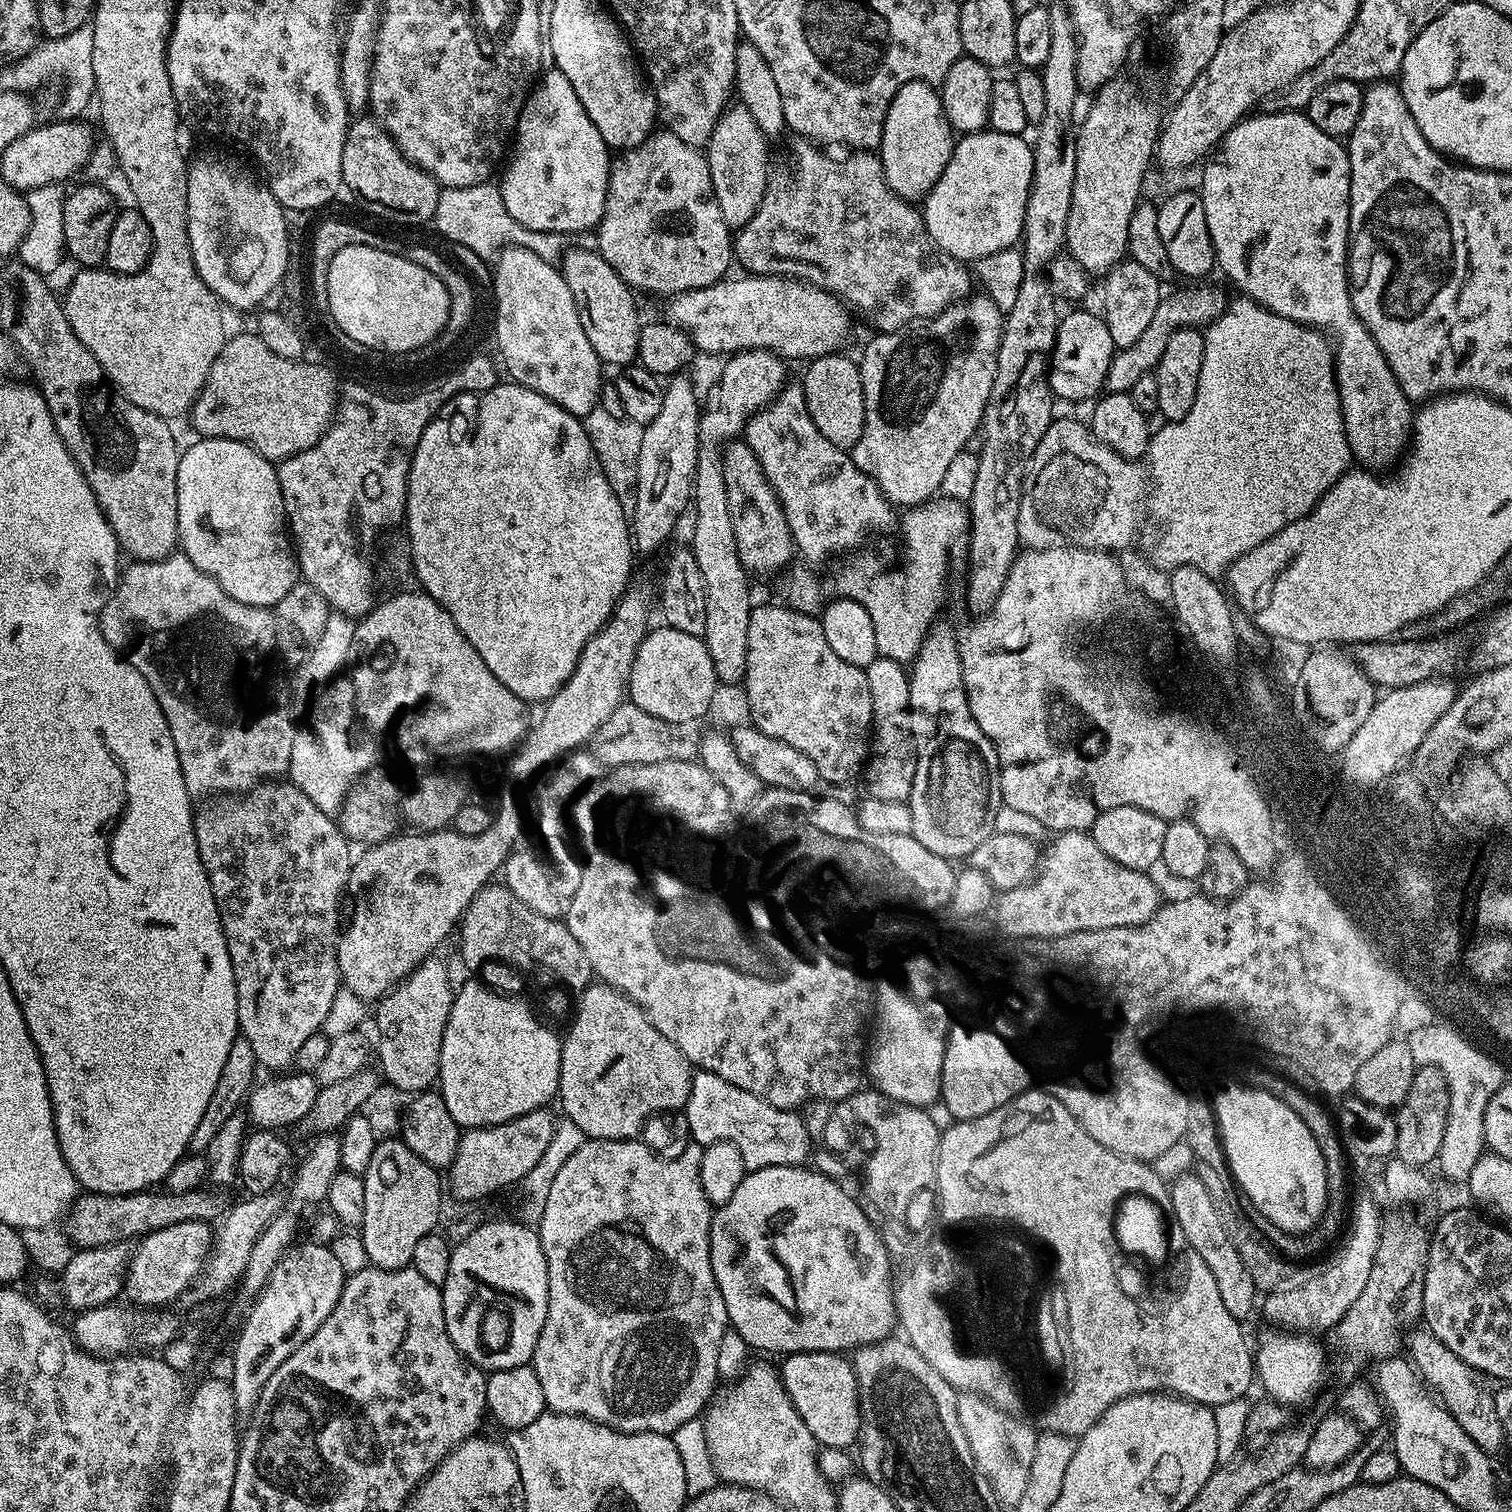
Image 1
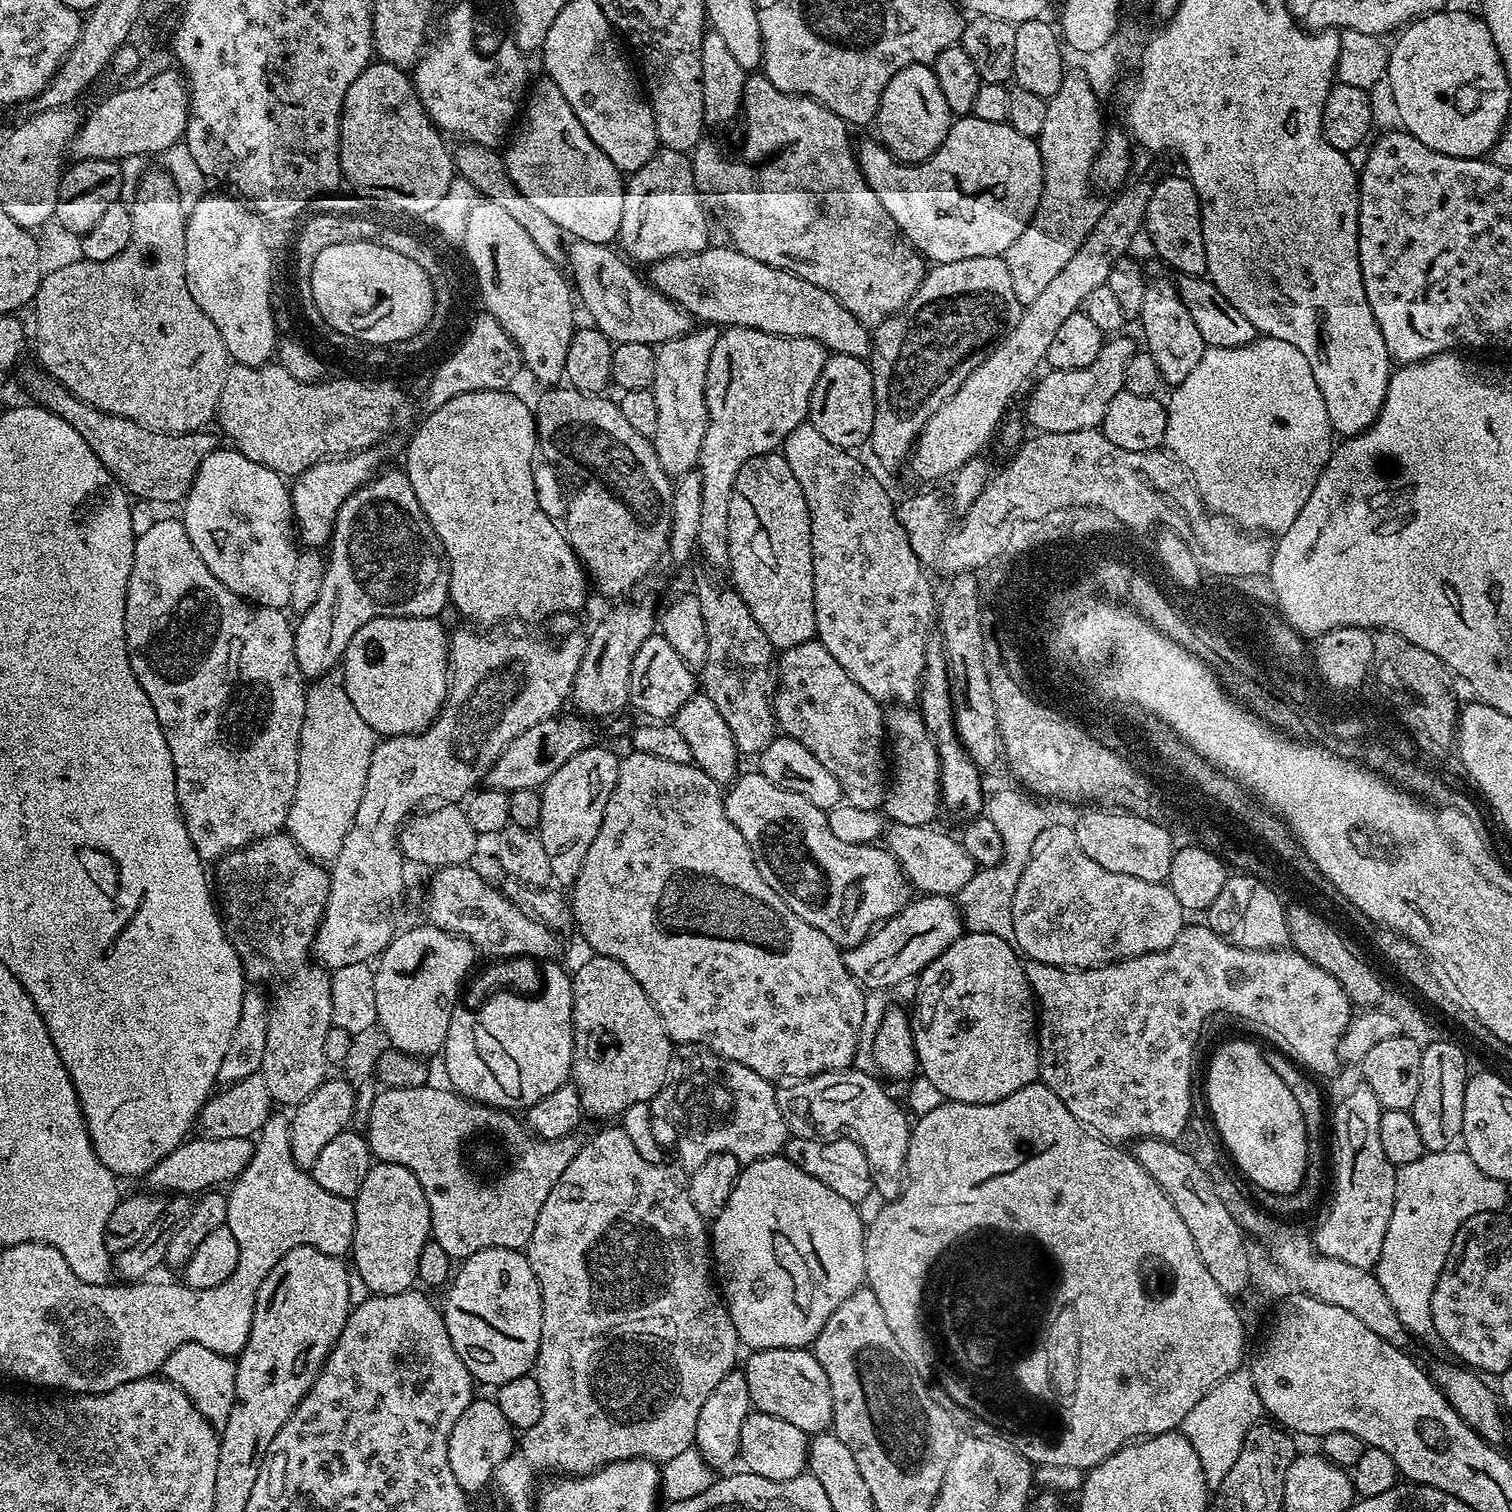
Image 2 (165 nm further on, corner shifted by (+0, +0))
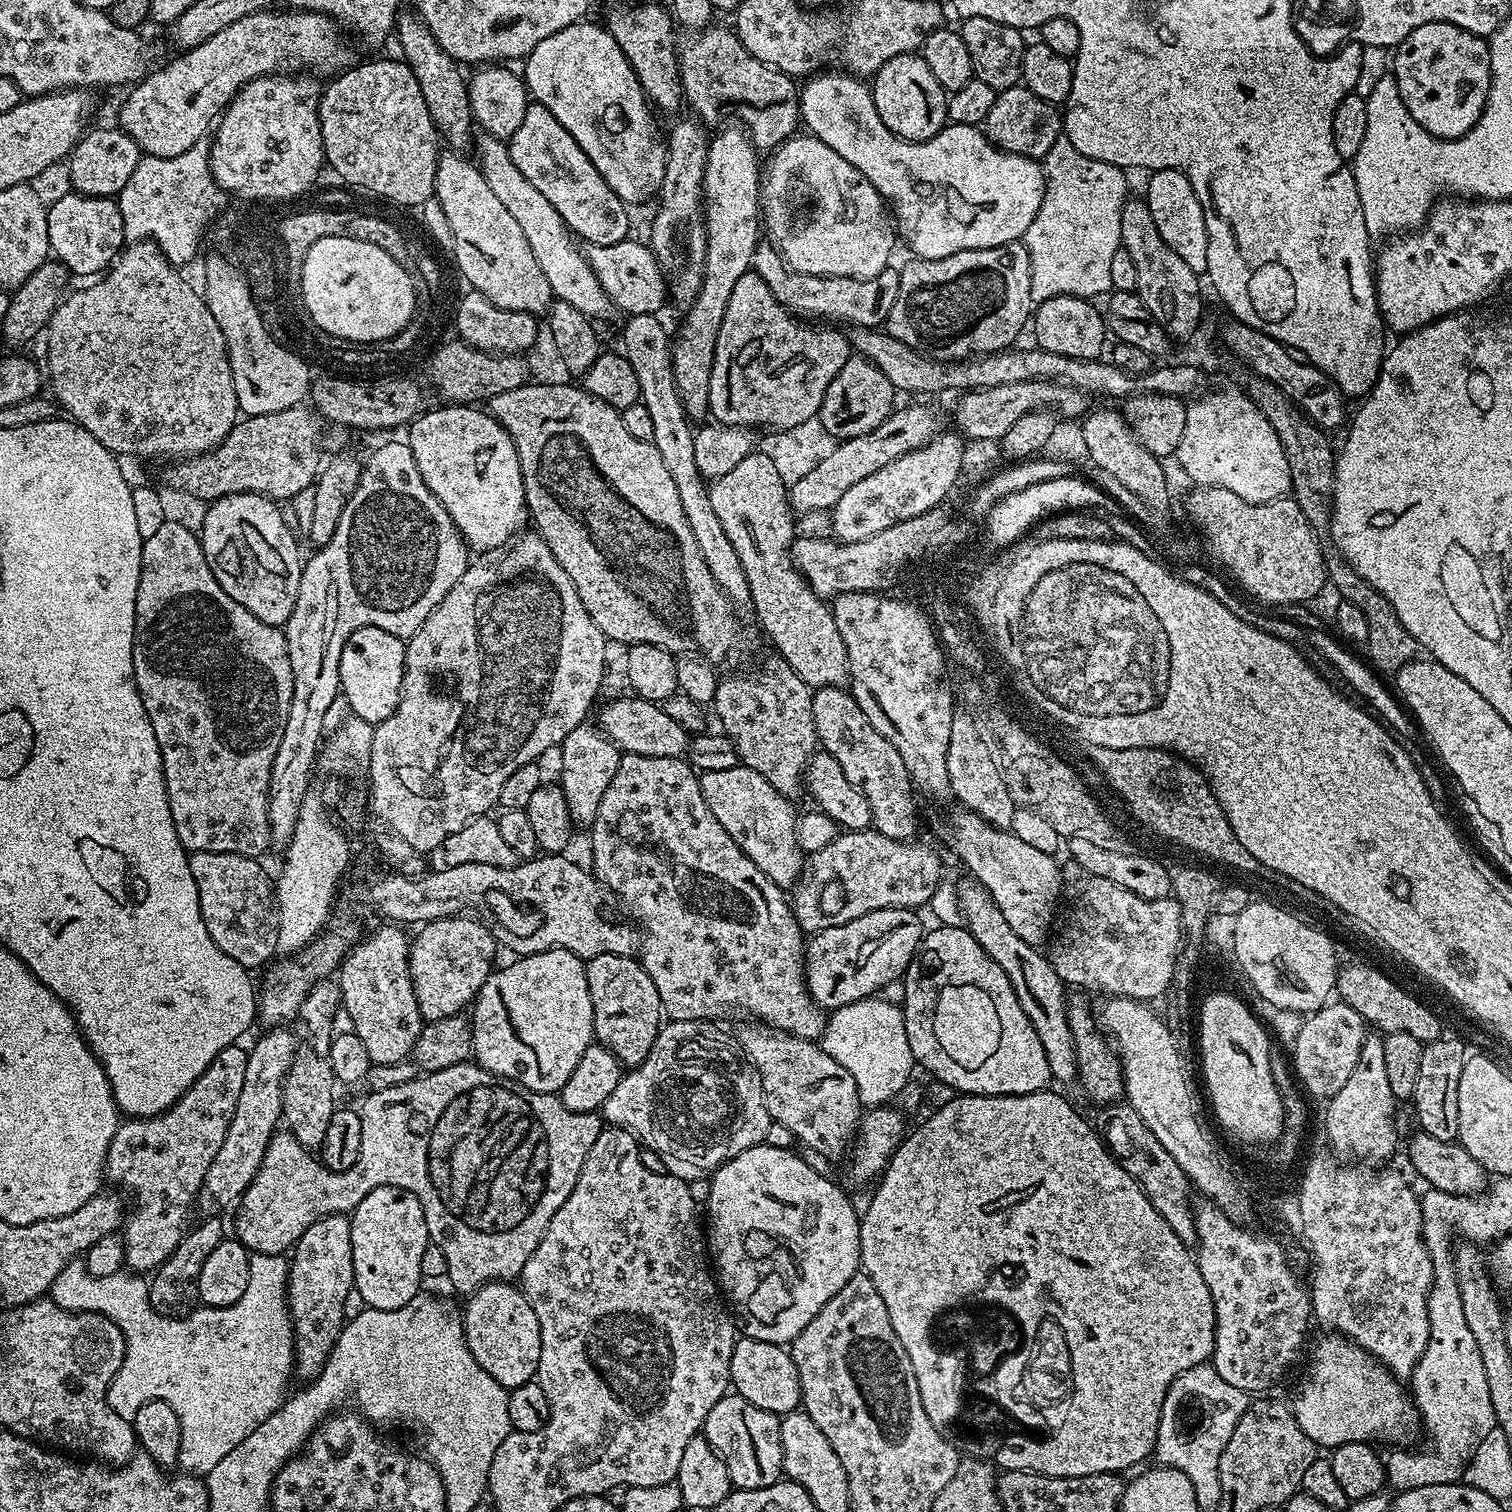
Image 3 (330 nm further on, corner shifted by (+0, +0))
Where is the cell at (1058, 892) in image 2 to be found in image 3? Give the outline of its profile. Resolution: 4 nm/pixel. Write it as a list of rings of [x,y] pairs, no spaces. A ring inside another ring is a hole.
[[[1080,874],[1077,877],[1077,880],[1072,884],[1072,905],[1068,908],[1068,917],[1065,918],[1064,925],[1060,928],[1060,933],[1058,933],[1058,928],[1058,931],[1051,937],[1050,943],[1046,948],[1047,958],[1054,966],[1058,978],[1064,981],[1065,985],[1072,987],[1073,984],[1076,987],[1073,989],[1076,990],[1084,990],[1080,988],[1098,988],[1108,992],[1106,994],[1109,994],[1111,997],[1129,996],[1131,1000],[1141,1002],[1156,1002],[1152,1001],[1156,999],[1159,1001],[1171,985],[1171,975],[1174,974],[1175,958],[1180,953],[1182,937],[1184,936],[1182,910],[1179,902],[1175,898],[1144,900],[1138,894],[1134,894],[1130,890],[1118,886],[1118,882],[1110,882],[1108,878],[1098,878],[1097,876],[1089,876],[1087,874]]]

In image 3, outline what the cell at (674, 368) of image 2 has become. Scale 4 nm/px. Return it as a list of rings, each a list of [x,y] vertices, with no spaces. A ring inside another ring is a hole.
[[[721,127],[721,132],[708,141],[704,175],[704,221],[708,223],[704,282],[695,303],[687,309],[688,317],[680,328],[680,337],[675,337],[672,345],[674,382],[678,386],[684,409],[692,418],[709,415],[710,374],[718,342],[718,326],[722,326],[722,314],[726,314],[726,302],[730,302],[734,282],[750,271],[754,250],[762,240],[762,160],[760,164],[756,157],[758,149],[747,131],[743,127],[735,127]]]

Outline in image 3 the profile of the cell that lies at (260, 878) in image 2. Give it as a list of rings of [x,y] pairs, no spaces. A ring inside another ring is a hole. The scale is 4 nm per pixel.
[[[311,1050],[301,1051],[294,1058],[294,1062],[284,1079],[282,1120],[287,1131],[291,1132],[294,1138],[298,1138],[298,1142],[304,1148],[319,1149],[320,1144],[326,1138],[330,1118],[338,1107],[336,1085],[338,1085],[338,1079],[332,1071],[329,1059],[318,1056]]]

